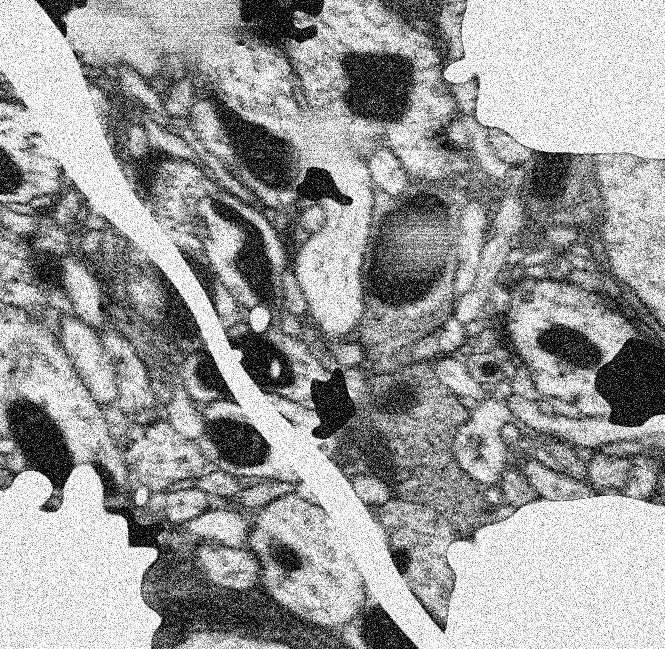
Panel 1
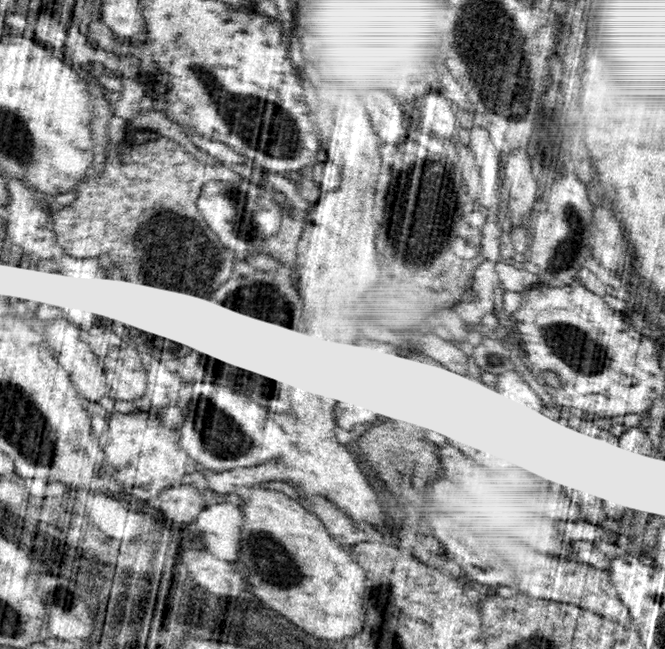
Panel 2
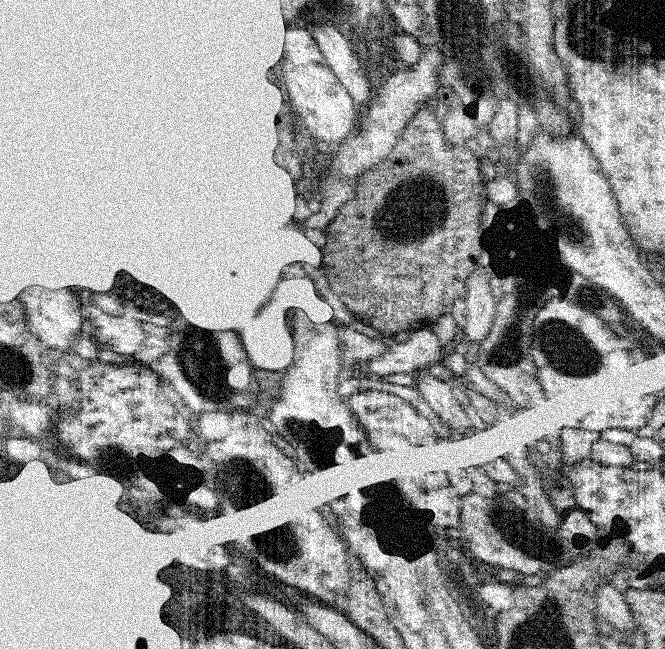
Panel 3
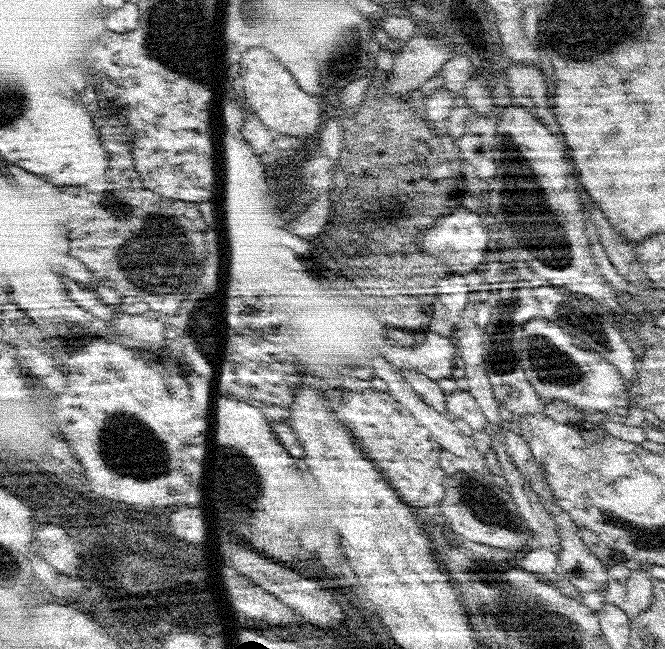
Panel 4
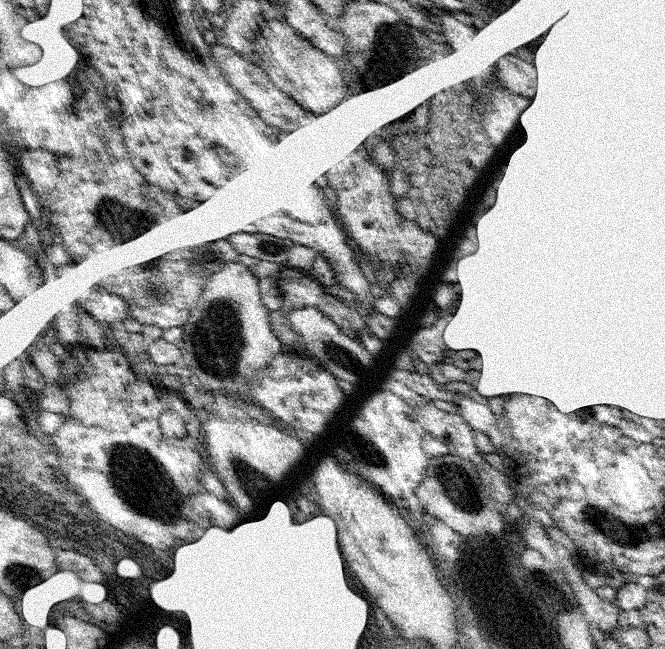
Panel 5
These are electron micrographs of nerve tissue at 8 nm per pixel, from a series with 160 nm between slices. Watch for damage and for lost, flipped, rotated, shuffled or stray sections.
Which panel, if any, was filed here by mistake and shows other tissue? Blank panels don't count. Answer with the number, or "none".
none

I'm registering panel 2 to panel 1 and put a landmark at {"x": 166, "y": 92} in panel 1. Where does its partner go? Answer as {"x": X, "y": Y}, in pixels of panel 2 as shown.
{"x": 154, "y": 76}

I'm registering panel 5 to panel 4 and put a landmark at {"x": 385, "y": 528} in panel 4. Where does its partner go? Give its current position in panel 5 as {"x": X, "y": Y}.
{"x": 386, "y": 534}

